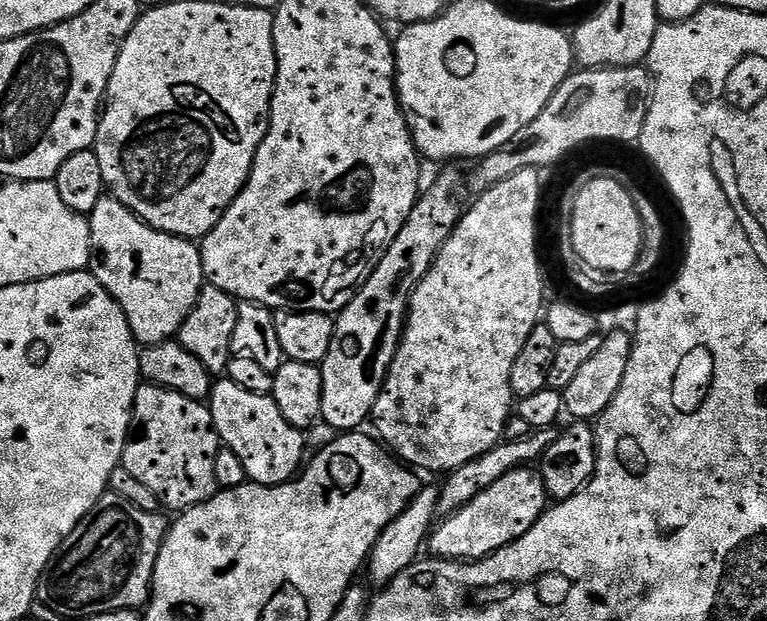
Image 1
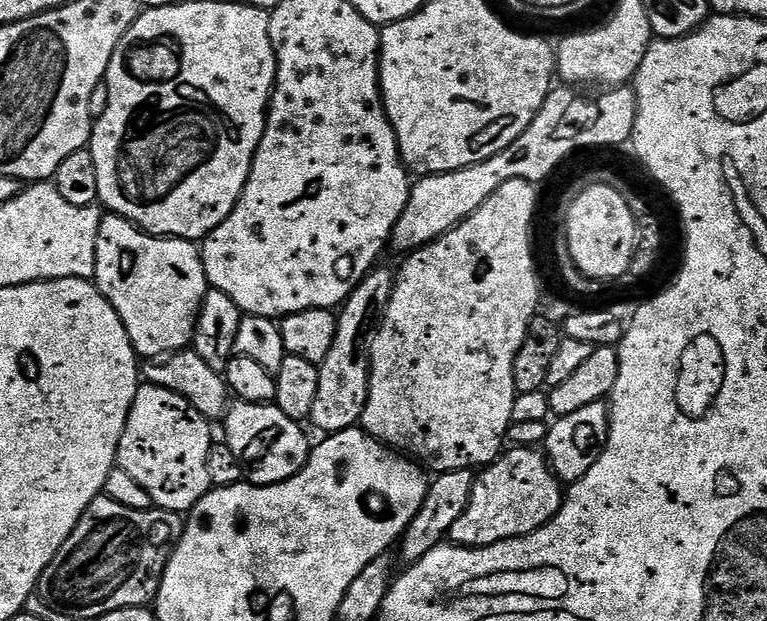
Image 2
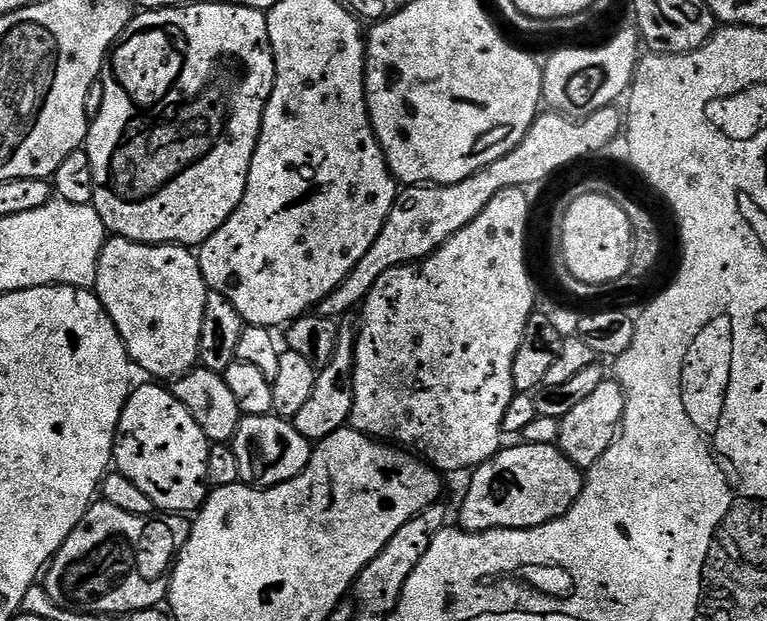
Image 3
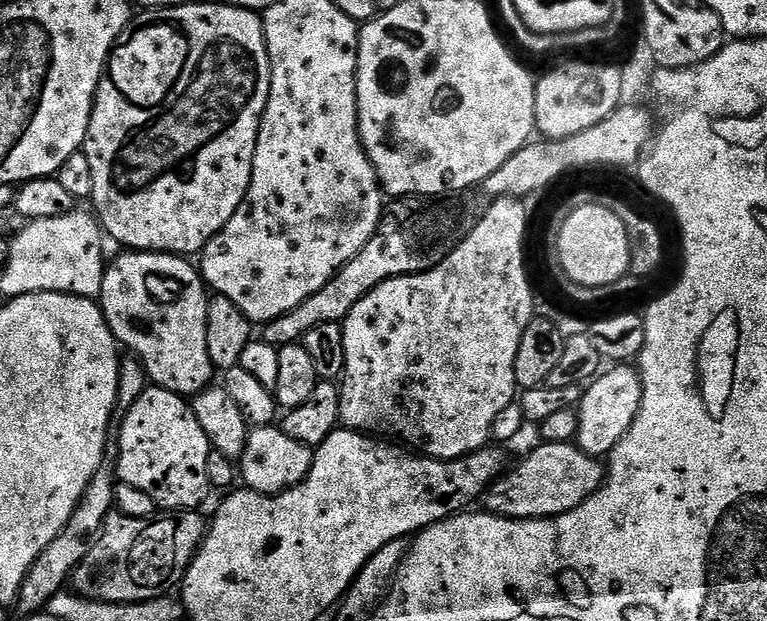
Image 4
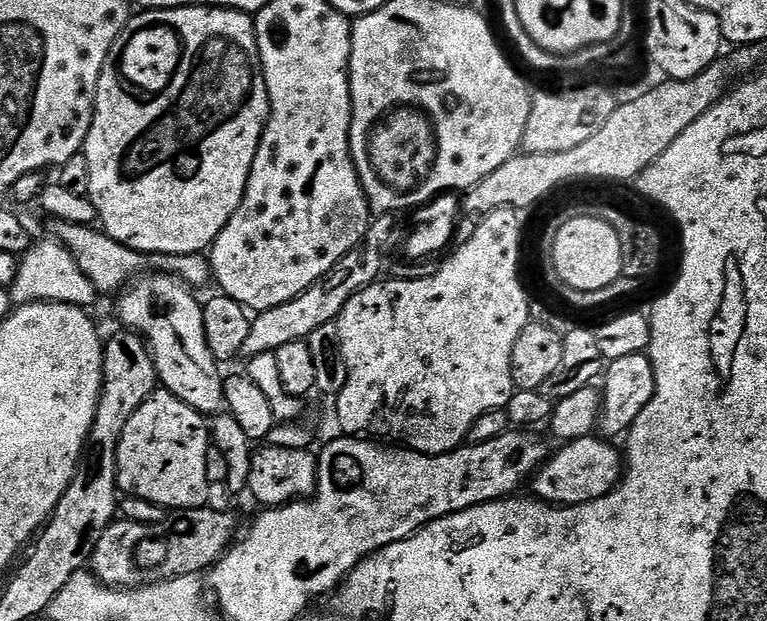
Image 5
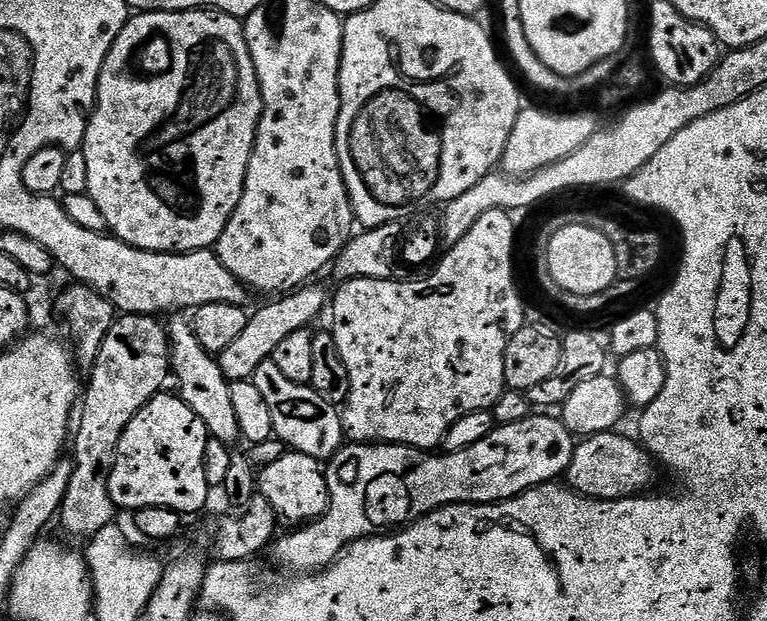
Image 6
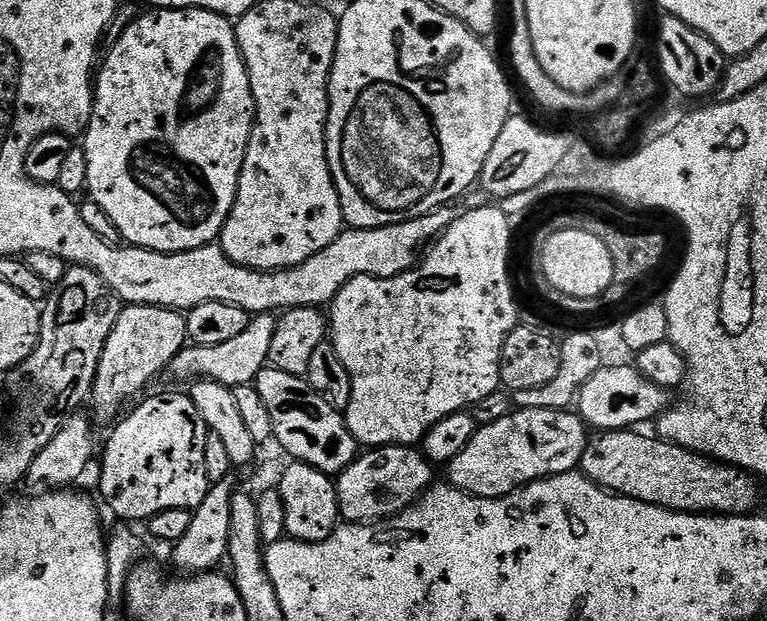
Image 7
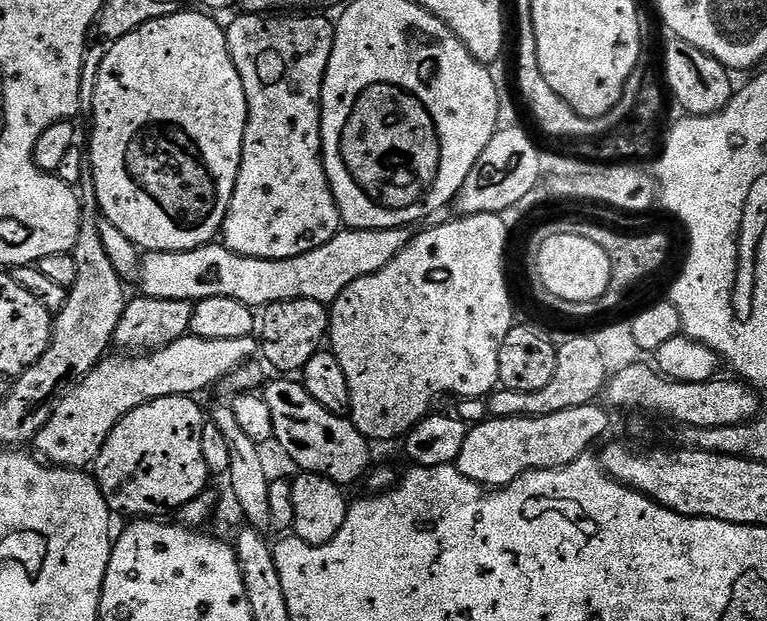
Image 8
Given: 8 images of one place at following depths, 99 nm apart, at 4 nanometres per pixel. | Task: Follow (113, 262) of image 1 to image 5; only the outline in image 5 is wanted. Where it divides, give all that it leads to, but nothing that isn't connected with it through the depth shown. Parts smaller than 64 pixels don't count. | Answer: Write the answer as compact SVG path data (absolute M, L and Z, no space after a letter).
M148 274L119 293L120 320L125 329L140 336L152 354L156 379L170 394L205 417L225 411L221 365L206 346L206 326L201 301L184 281L167 274Z

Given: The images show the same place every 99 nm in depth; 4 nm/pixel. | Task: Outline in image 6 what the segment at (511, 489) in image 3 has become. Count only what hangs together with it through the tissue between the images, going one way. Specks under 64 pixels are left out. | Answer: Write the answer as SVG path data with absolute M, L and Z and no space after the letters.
M616 430L599 432L577 443L566 473L566 484L571 491L592 500L625 500L651 489L648 487L656 476L657 461L643 444L618 433Z

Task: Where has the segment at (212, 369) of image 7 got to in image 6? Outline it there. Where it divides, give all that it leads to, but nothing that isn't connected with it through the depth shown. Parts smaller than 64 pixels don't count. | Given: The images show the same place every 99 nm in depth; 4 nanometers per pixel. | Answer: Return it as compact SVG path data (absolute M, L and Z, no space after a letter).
M309 282L287 294L281 295L279 298L269 299L272 301L265 308L258 309L256 313L253 311L249 315L246 330L242 330L242 334L238 334L237 340L230 342L230 346L226 346L226 350L222 350L218 354L220 369L229 382L233 380L251 380L258 370L258 366L262 366L262 362L272 358L274 350L278 350L278 345L286 337L294 334L294 330L302 330L312 326L312 323L323 312L325 315L330 304L330 292L327 292L322 285L316 283L320 282Z

